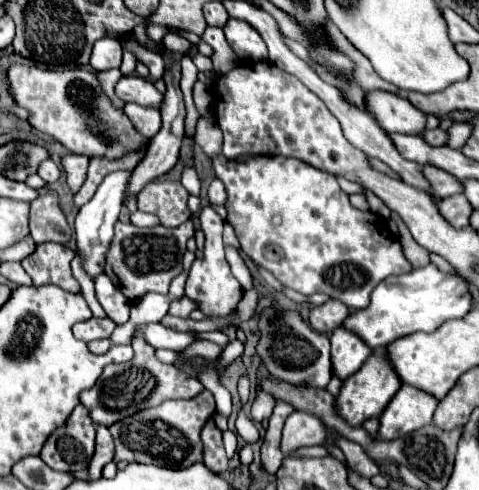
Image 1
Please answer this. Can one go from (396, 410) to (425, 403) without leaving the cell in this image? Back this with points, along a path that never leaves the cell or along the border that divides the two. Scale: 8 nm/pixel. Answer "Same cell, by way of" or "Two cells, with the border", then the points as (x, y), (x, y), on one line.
Same cell, by way of (409, 401)

